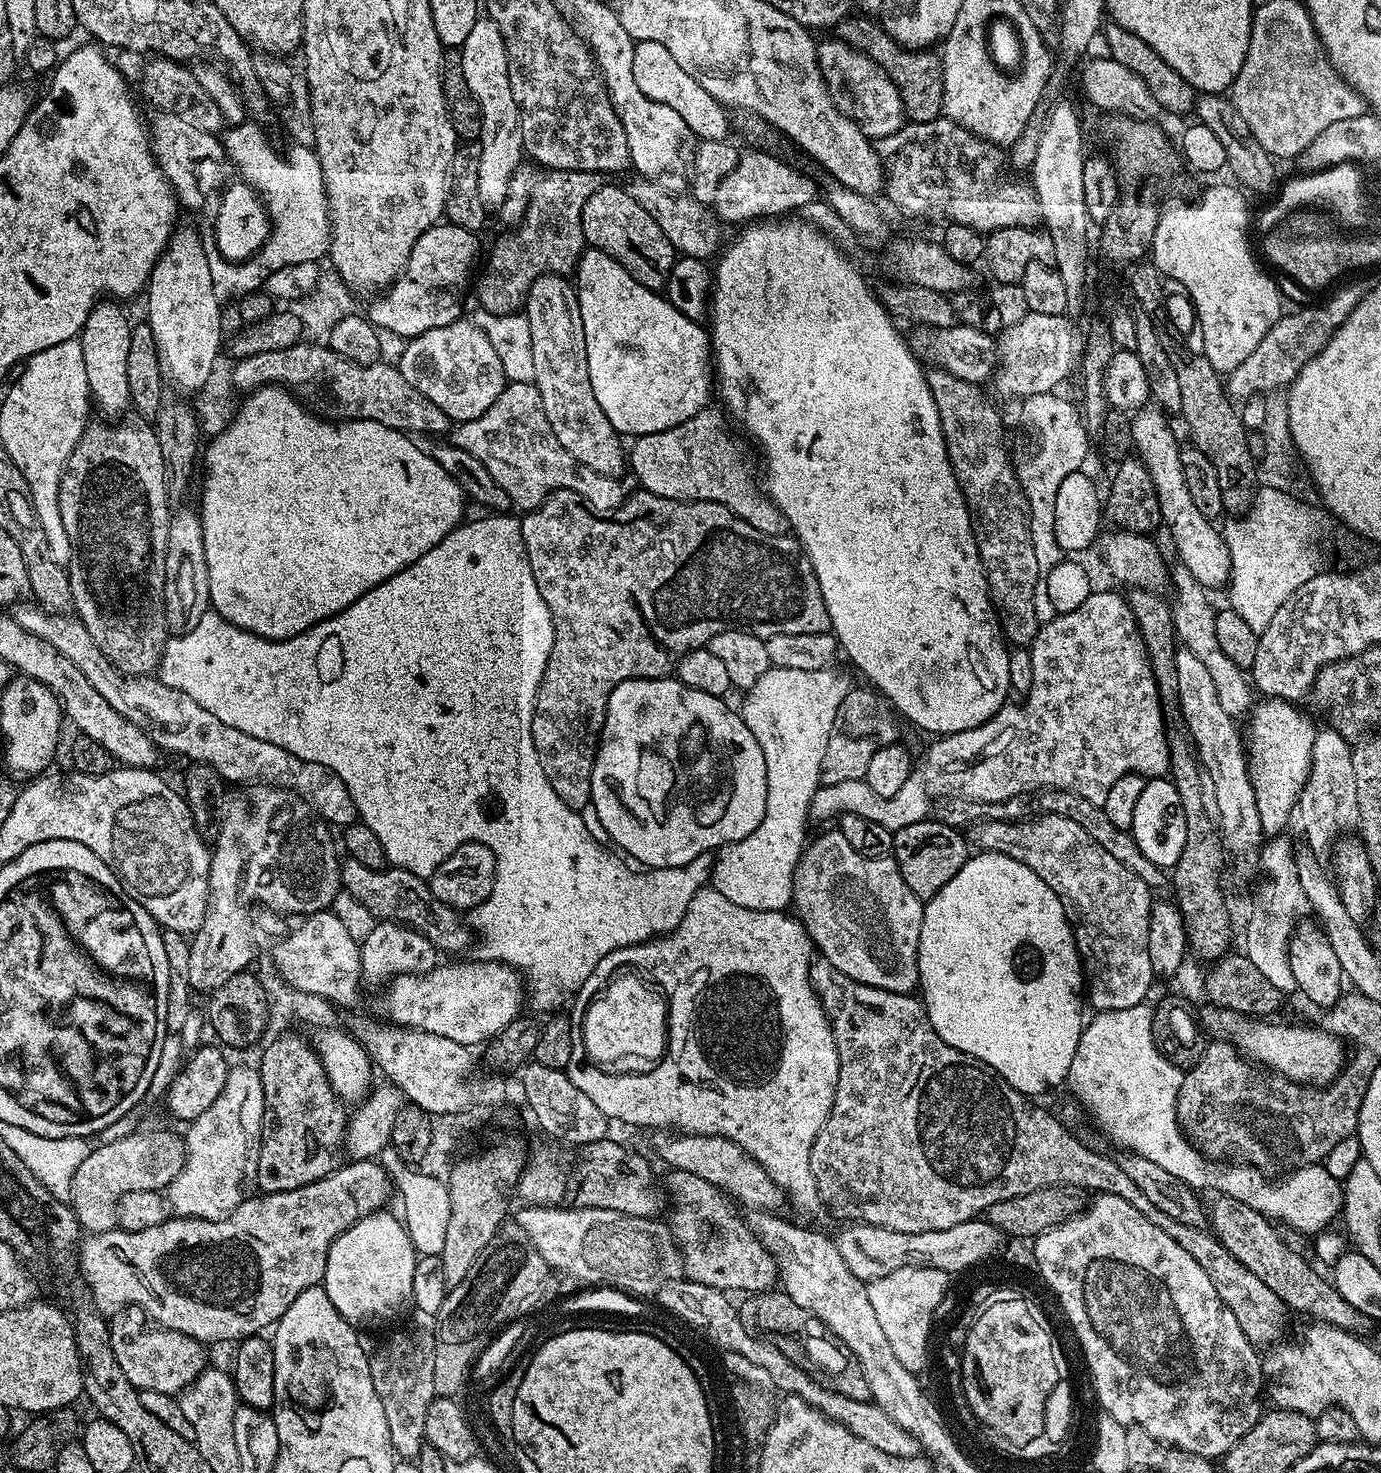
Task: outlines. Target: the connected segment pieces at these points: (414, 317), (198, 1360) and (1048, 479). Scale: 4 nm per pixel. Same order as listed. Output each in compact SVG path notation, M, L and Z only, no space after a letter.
M447 222L436 224L423 232L413 246L403 272L366 309L369 322L385 333L388 331L396 336L411 338L420 336L431 328L453 324L455 320L461 319L460 307L464 304L464 295L467 292L469 295L470 281L473 279L472 263L475 262L476 251L480 248L476 239L477 233Z
M113 1323L110 1328L112 1350L122 1374L140 1392L157 1392L176 1396L193 1383L206 1368L205 1345L192 1336L175 1332L169 1328L131 1328L128 1324Z
M1055 391L1023 397L1024 424L1032 431L1032 449L1024 456L1024 461L1015 465L1016 476L1028 499L1028 533L1036 536L1036 549L1040 552L1038 570L1054 570L1062 559L1058 542L1054 538L1054 498L1058 498L1058 486L1062 478L1081 471L1088 456L1090 433L1084 426L1082 412L1068 400L1056 396Z

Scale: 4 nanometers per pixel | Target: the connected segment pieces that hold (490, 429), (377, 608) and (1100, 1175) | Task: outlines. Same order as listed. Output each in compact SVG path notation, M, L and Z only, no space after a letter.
M521 380L505 383L502 394L498 394L494 406L490 406L486 414L477 420L459 421L451 429L450 443L474 454L474 458L478 458L478 462L482 462L482 466L494 474L494 482L506 490L509 501L517 504L520 510L537 508L551 492L559 488L573 488L582 494L597 514L615 512L626 499L626 491L616 481L619 479L615 475L603 476L590 470L578 463L565 450L562 442L558 442L546 418L546 410L535 383L527 384Z
M508 514L484 515L488 516L461 523L459 528L446 534L446 538L438 542L438 546L422 554L418 562L386 578L386 582L362 594L358 602L354 602L337 616L319 620L302 634L288 640L267 640L256 636L245 628L226 622L226 618L222 618L216 611L209 610L202 614L194 630L169 635L164 644L164 657L160 660L158 678L174 690L190 694L190 698L194 698L198 706L210 710L210 714L226 722L226 726L234 726L234 730L242 730L242 734L251 734L253 738L262 738L262 742L274 742L274 746L282 746L282 750L294 754L294 758L318 762L330 769L346 786L357 817L366 826L370 826L378 842L382 842L384 858L389 865L429 879L444 859L458 850L458 846L467 844L469 840L487 846L496 859L496 873L490 898L486 898L486 902L470 912L470 928L478 937L474 944L475 955L482 960L496 960L515 968L526 989L527 1007L529 1004L533 1013L552 1014L563 1009L560 1007L564 1003L565 1007L575 997L603 956L619 948L644 944L647 940L655 940L673 932L682 922L686 906L690 906L690 898L694 898L694 894L698 894L711 881L714 856L712 852L703 852L686 866L637 870L619 855L611 856L592 837L587 822L580 817L583 815L577 809L566 806L566 802L562 802L562 798L554 794L554 786L550 786L542 770L542 762L538 762L538 750L534 750L532 741L536 695L542 674L546 670L546 662L550 658L550 650L554 646L554 622L542 594L538 594L538 582L534 582L534 574L528 565L528 554L524 551L520 529L521 517L504 516Z
M823 958L813 959L812 963L808 965L808 973L812 979L812 988L820 997L820 1005L823 1006L824 1012L828 1015L828 1021L832 1024L832 1033L840 1063L832 1109L822 1130L818 1130L818 1138L814 1138L814 1146L810 1150L810 1174L814 1174L820 1203L825 1209L828 1207L834 1215L841 1216L844 1222L873 1224L882 1226L886 1230L898 1230L902 1234L922 1234L930 1230L950 1230L950 1226L958 1226L967 1220L975 1220L990 1206L994 1206L1006 1198L1018 1198L1018 1194L1030 1194L1030 1190L1042 1190L1050 1186L1065 1184L1066 1186L1078 1186L1092 1194L1101 1192L1114 1194L1118 1198L1126 1198L1126 1202L1130 1202L1130 1206L1142 1210L1142 1214L1146 1214L1146 1218L1150 1218L1150 1222L1154 1222L1154 1226L1162 1226L1162 1230L1166 1230L1166 1234L1170 1234L1170 1238L1174 1238L1174 1242L1178 1242L1178 1246L1182 1246L1182 1250L1186 1250L1186 1254L1190 1254L1190 1258L1194 1258L1194 1262L1198 1262L1198 1266L1202 1266L1202 1270L1206 1270L1210 1282L1214 1285L1214 1290L1218 1290L1218 1298L1222 1298L1222 1302L1226 1302L1226 1306L1230 1306L1230 1314L1234 1314L1234 1318L1238 1318L1238 1326L1242 1326L1242 1334L1246 1334L1250 1343L1257 1346L1270 1346L1283 1337L1280 1335L1284 1332L1283 1322L1286 1307L1282 1298L1278 1298L1278 1294L1274 1294L1274 1290L1270 1290L1270 1286L1266 1286L1266 1282L1254 1278L1253 1272L1246 1270L1246 1266L1242 1266L1242 1262L1238 1262L1238 1258L1234 1258L1234 1254L1230 1254L1226 1250L1226 1246L1222 1246L1222 1242L1217 1236L1213 1236L1207 1227L1186 1226L1186 1222L1178 1222L1178 1218L1170 1218L1170 1214L1158 1210L1158 1206L1154 1206L1154 1202L1148 1201L1142 1195L1142 1190L1138 1190L1138 1186L1134 1186L1132 1179L1122 1170L1122 1166L1116 1164L1111 1155L1103 1156L1102 1153L1095 1152L1090 1145L1083 1144L1070 1129L1064 1128L1063 1122L1065 1123L1065 1121L1059 1115L1057 1115L1058 1117L1051 1116L1046 1109L1039 1108L1036 1105L1039 1103L1035 1099L1014 1090L1010 1086L1010 1082L1003 1080L993 1068L989 1068L978 1058L974 1058L970 1054L962 1054L962 1050L954 1050L954 1046L942 1042L942 1038L938 1038L938 1034L930 1022L923 1003L915 995L907 992L878 990L874 986L854 982L854 978L842 974L830 961Z

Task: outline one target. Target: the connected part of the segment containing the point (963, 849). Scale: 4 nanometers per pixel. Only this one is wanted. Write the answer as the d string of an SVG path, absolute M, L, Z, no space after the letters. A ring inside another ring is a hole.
M935 818L914 822L914 826L906 826L895 832L890 855L895 858L906 886L910 886L919 900L931 900L938 890L942 890L942 886L946 886L946 882L950 882L950 878L954 878L954 874L958 874L958 870L962 870L970 855L964 835L961 829L951 828Z

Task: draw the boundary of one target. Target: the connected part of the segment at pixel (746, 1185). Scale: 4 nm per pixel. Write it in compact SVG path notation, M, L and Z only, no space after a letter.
M660 1134L656 1140L656 1152L672 1170L686 1170L686 1174L698 1174L729 1197L741 1200L746 1208L758 1212L779 1213L786 1204L786 1197L778 1182L762 1170L762 1166L742 1146L721 1136L689 1136L687 1134Z

